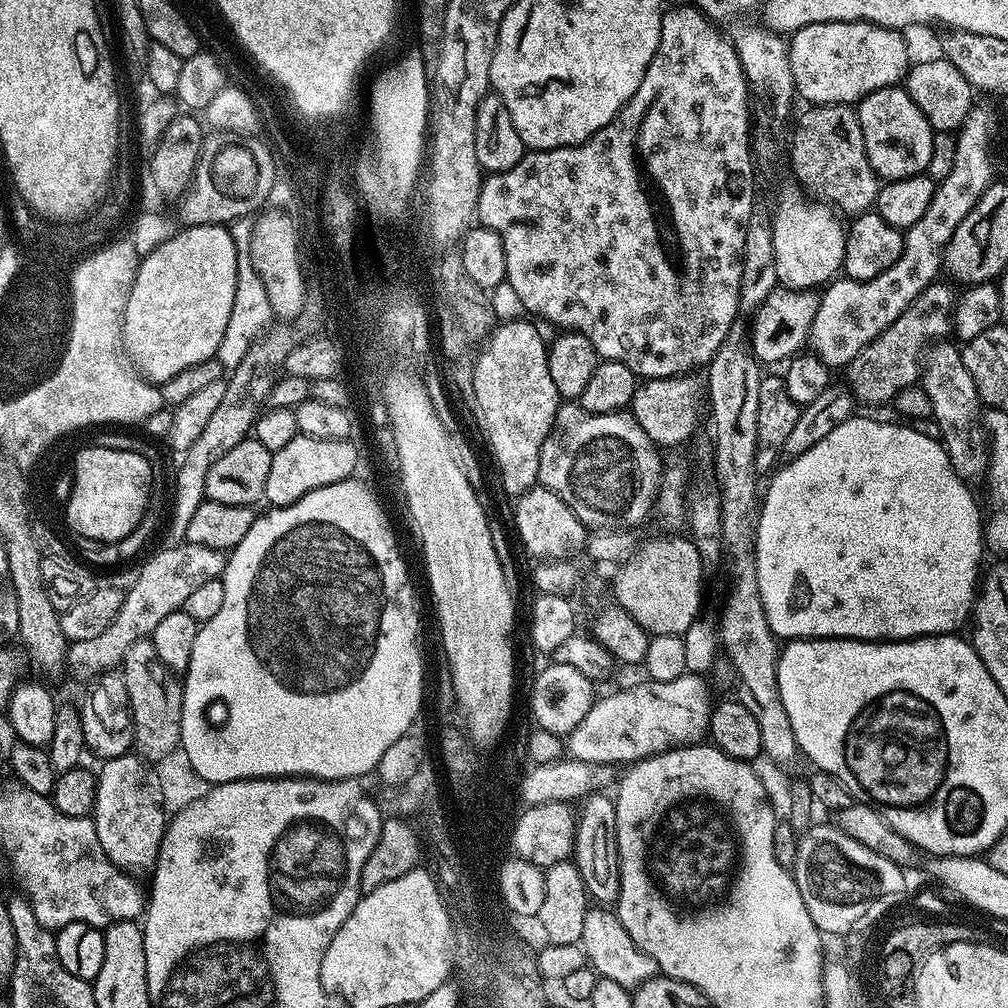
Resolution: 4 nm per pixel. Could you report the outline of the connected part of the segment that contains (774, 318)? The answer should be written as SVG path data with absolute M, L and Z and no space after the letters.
M778 286L773 290L750 322L752 353L761 365L776 364L779 360L787 362L807 345L810 326L814 322L814 314L818 314L819 305L820 292L810 288Z

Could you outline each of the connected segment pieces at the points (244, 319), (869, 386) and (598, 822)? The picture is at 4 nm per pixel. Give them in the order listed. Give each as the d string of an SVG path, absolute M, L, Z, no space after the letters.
M245 218L231 225L232 241L236 244L236 285L234 286L234 306L230 306L230 322L226 322L226 330L222 333L222 342L218 342L218 350L214 359L225 370L231 370L246 358L246 350L268 325L268 319L273 319L274 313L270 300L266 296L265 287L251 266L248 243L251 240L253 221Z
M933 282L926 290L922 290L916 301L846 366L847 387L859 403L861 400L864 404L891 405L898 390L917 383L922 367L919 360L925 346L929 342L947 337L950 332L954 296L953 293L948 293L946 285L940 283Z
M593 794L583 801L576 824L574 863L582 874L589 897L597 905L612 906L620 899L620 855L616 837L616 806L608 794Z

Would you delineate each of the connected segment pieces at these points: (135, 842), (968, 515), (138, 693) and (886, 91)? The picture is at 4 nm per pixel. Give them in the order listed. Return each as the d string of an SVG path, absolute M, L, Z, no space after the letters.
M136 754L105 760L99 766L101 768L98 768L96 806L94 809L94 823L98 830L98 842L102 842L102 850L114 866L121 868L133 880L143 881L143 876L144 879L151 877L152 873L156 871L164 830L170 823L169 813L164 811L162 790L158 787L158 774L151 763L145 762Z
M853 415L846 422L842 422L838 426L834 426L834 430L830 430L830 434L826 434L826 438L822 438L822 442L814 442L814 446L810 446L810 450L806 450L806 454L802 454L798 458L787 461L783 465L784 469L773 478L768 484L768 493L763 493L762 503L758 508L758 519L754 525L756 533L756 573L758 574L758 590L762 594L762 606L766 610L766 622L770 622L770 630L781 641L790 640L870 640L873 642L895 642L897 640L914 640L917 636L947 636L949 634L959 633L960 627L965 627L966 621L969 619L974 597L978 592L978 580L976 584L976 571L980 568L980 559L986 553L986 541L984 539L984 529L982 527L982 508L976 505L976 500L972 497L969 485L954 470L954 466L948 457L948 451L944 448L940 440L934 438L926 438L920 434L918 430L914 430L910 426L900 424L883 424L880 420L871 420L868 416Z
M151 639L134 642L134 646L126 650L122 675L126 682L126 694L130 694L132 743L135 751L148 762L166 758L166 754L177 751L180 746L184 705L181 681L168 671L162 658L158 658L158 650L154 650Z
M893 86L871 92L859 101L858 115L866 158L881 181L901 180L927 173L934 131L903 87Z

